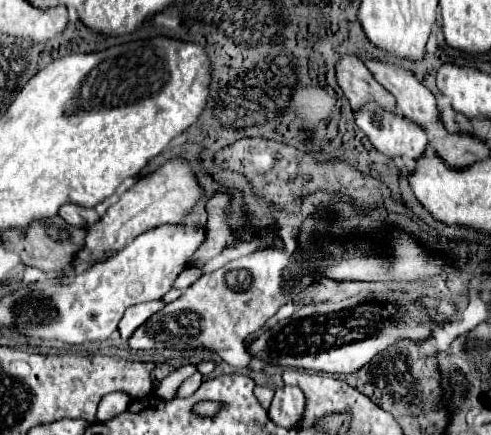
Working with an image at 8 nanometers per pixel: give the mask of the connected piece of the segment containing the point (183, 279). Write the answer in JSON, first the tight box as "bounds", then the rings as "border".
{"bounds":[173,270,201,290],"border":[[[189,270],[189,274],[183,274],[183,272],[181,272],[181,274],[177,276],[173,288],[181,288],[181,290],[185,290],[187,286],[191,286],[191,284],[199,278],[199,274],[201,274],[201,270],[199,270],[199,272],[195,272],[195,270],[191,272],[191,270]]]}

